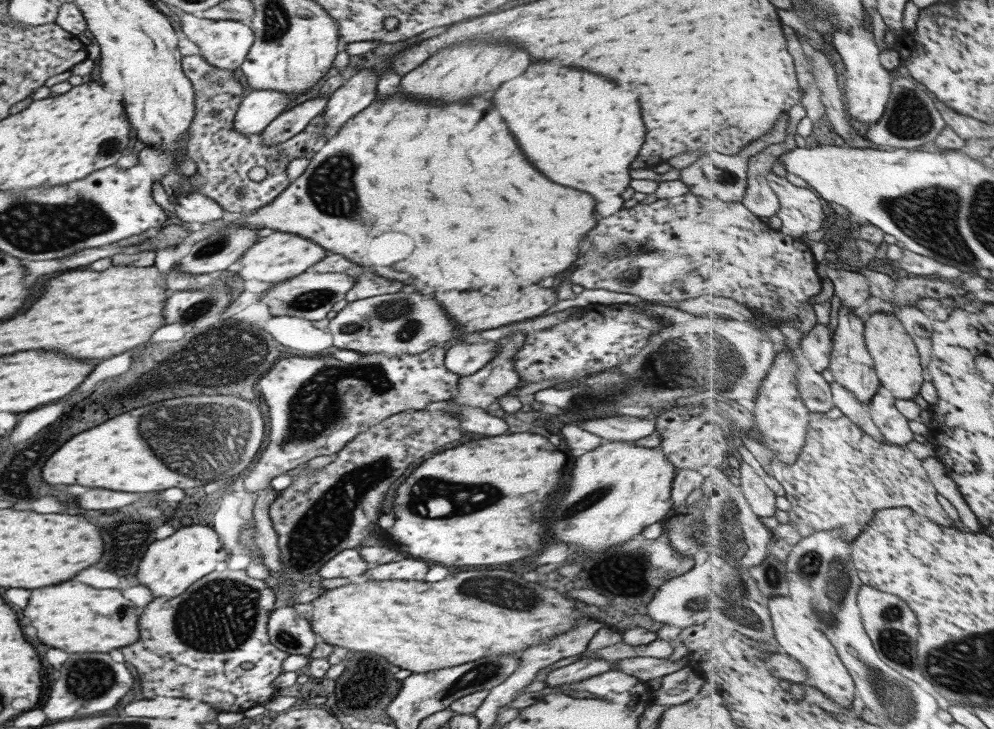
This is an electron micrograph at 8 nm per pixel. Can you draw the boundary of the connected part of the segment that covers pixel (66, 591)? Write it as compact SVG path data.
M68 580L58 586L50 588L36 588L30 596L30 602L24 610L24 616L30 618L32 626L38 630L38 638L44 644L52 644L54 648L60 648L64 652L112 652L122 646L130 646L138 640L138 612L136 606L122 596L120 590L98 590L92 586L86 586L76 580Z

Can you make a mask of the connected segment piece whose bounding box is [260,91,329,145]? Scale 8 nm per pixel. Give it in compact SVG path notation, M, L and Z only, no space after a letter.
M316 91L314 98L284 111L270 122L260 134L263 142L261 145L285 143L290 138L296 137L308 126L310 120L319 114L323 114L328 101L329 99L326 96L319 96Z

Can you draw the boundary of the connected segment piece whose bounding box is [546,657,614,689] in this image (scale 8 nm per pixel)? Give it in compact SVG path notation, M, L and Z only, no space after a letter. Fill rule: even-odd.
M586 657L567 666L552 669L546 678L547 688L553 689L558 686L572 686L603 672L608 672L614 668L610 661L598 657Z

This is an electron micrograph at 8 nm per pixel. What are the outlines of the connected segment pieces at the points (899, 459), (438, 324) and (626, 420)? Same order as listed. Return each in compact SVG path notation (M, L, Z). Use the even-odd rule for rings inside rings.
M834 407L827 413L813 413L810 438L803 454L794 463L782 459L772 461L773 477L786 490L786 498L792 504L790 523L803 537L812 536L820 531L844 531L847 539L854 542L870 526L878 511L891 508L910 507L918 512L926 512L932 520L945 527L956 526L956 521L938 502L938 488L934 486L922 459L908 447L878 440L856 424L840 407Z
M402 290L380 296L371 296L348 303L329 320L328 330L334 336L334 346L356 352L386 352L390 356L420 354L429 348L458 338L458 328L440 304L416 290ZM348 326L360 326L356 332L346 332Z
M619 414L586 420L586 422L580 422L580 426L592 434L598 434L600 438L610 440L610 442L631 444L642 437L650 436L656 430L654 419Z

